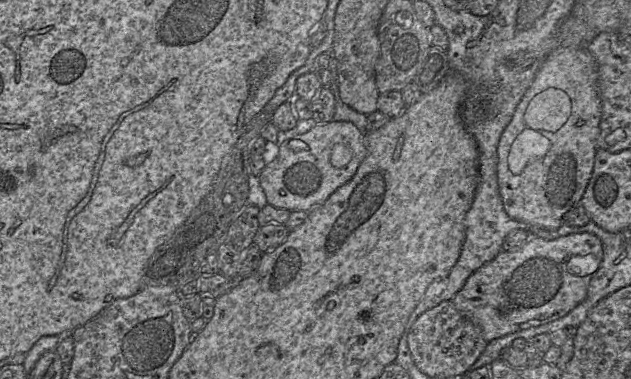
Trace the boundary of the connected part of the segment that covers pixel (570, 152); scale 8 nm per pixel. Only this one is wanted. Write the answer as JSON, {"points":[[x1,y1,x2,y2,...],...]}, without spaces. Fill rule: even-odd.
{"points":[[557,48,552,51,540,66,535,78,524,93,516,106,511,121,504,129,498,149,497,176,499,194,501,196,506,213,517,221,528,227,539,227,546,230,557,230,566,222,566,214,580,205,582,196,591,178,594,160,597,151,597,140,600,135,601,120,601,99,597,88,597,64,594,57,587,48],[547,88,558,88,563,90,571,101,571,114,566,123,556,132,538,131,550,141,550,148,547,153,539,158,531,160,520,174,510,171,508,156,510,147,516,137,526,128,524,113,528,103,537,94]]}

